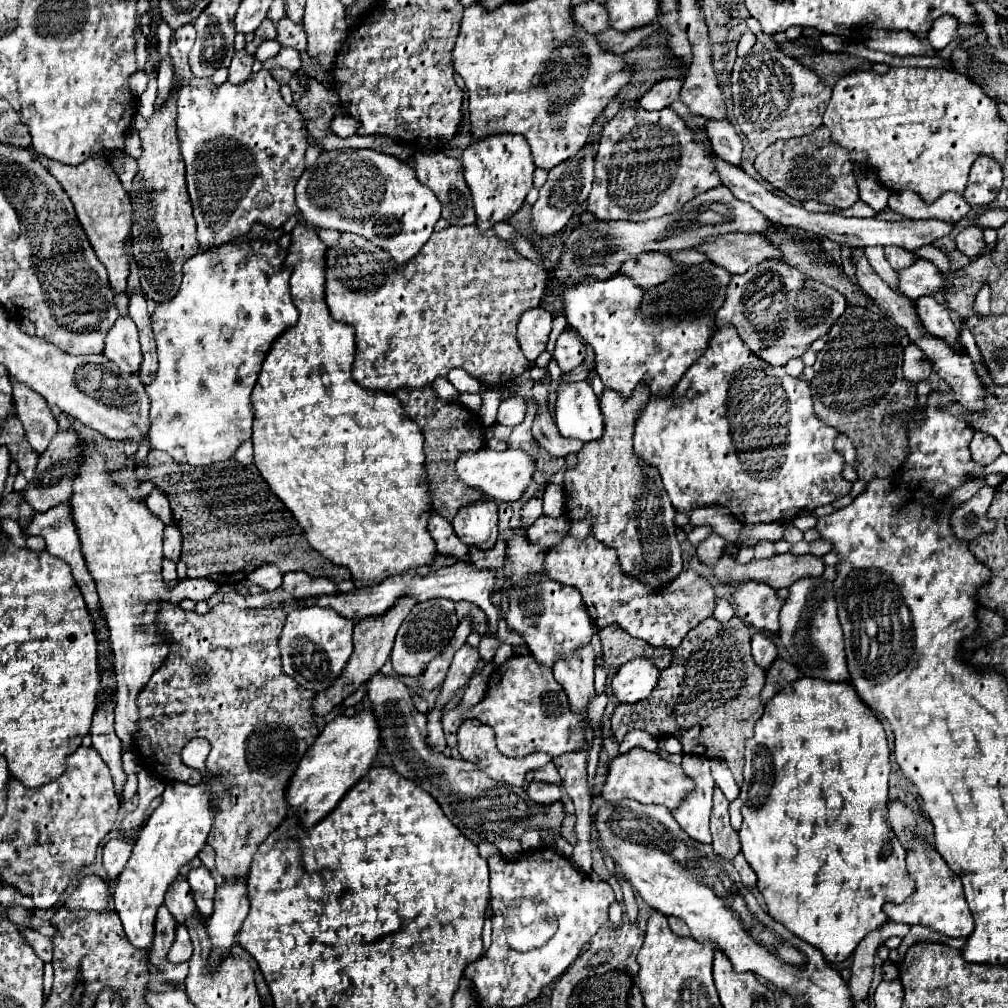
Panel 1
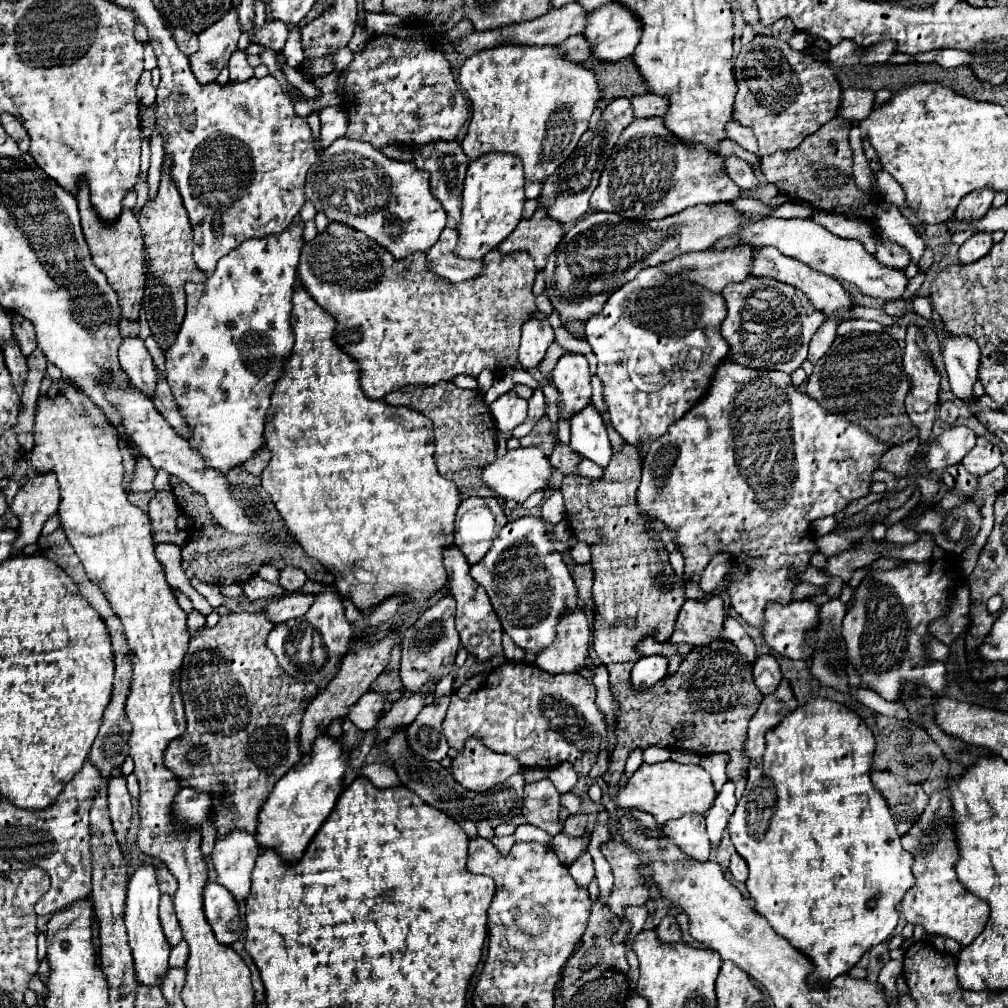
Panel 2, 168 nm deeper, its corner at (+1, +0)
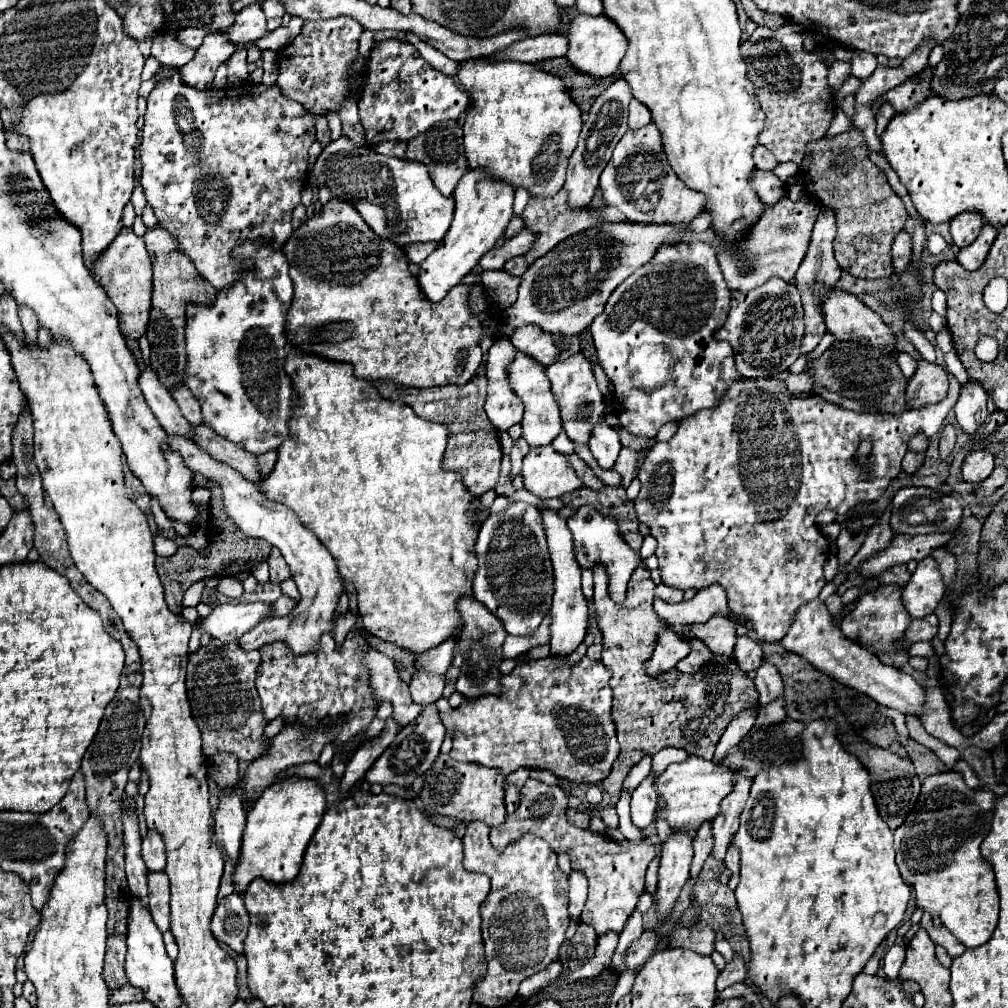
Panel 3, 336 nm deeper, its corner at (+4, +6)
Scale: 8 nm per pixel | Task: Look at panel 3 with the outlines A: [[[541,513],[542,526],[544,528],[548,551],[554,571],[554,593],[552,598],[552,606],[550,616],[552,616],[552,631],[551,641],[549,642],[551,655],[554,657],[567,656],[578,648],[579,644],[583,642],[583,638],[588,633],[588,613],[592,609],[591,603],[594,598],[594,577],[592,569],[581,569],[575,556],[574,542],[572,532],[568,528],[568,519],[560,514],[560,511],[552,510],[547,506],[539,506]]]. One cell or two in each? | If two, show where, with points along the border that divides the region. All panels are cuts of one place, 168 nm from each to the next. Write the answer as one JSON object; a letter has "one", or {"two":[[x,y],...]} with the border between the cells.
{"A":{"two":[[582,569],[581,592],[589,605]]}}

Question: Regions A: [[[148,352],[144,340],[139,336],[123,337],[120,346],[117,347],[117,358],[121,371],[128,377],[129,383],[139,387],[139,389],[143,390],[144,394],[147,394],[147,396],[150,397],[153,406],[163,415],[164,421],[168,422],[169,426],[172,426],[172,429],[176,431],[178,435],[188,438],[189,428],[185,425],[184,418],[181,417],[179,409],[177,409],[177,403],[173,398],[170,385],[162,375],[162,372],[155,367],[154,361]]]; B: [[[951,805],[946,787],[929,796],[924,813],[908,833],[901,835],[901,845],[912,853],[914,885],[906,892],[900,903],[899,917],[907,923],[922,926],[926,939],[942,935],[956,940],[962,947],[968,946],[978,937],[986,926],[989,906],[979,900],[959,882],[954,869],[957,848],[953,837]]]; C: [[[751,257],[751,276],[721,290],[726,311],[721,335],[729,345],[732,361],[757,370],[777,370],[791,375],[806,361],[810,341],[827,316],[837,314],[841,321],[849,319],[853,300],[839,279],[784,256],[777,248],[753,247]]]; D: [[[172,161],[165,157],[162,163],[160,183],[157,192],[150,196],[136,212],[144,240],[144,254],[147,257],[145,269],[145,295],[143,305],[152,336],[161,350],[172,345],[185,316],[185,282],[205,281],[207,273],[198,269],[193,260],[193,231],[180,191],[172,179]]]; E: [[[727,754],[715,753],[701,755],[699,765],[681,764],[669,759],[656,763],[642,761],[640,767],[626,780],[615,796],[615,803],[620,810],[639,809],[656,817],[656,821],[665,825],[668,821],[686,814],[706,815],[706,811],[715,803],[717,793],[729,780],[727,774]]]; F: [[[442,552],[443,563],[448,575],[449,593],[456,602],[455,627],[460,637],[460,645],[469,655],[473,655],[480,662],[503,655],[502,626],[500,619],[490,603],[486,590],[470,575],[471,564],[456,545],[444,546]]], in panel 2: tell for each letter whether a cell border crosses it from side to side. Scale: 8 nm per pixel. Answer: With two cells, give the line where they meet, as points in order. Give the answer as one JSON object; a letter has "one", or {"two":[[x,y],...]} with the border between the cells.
{"A":{"two":[[155,367],[156,381],[151,399]]},"B":"one","C":{"two":[[751,276],[769,276],[791,285],[796,285],[809,301],[826,316]]},"D":"one","E":{"two":[[699,764],[710,776],[712,788],[716,793]]},"F":"one"}

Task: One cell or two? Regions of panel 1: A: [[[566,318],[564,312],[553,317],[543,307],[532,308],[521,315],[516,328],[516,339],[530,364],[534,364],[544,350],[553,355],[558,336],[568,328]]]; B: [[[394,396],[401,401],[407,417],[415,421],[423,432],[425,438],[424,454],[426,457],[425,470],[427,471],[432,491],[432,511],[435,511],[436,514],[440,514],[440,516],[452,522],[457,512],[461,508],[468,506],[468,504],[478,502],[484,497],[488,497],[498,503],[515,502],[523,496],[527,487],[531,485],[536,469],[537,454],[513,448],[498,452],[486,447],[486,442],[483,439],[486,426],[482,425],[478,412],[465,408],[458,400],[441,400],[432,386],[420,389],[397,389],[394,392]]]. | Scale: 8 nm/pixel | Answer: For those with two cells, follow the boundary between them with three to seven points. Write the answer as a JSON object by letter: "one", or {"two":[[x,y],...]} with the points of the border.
{"A":{"two":[[554,317],[550,333],[545,349]]},"B":{"two":[[485,447],[463,453],[455,461],[455,471],[464,483],[479,489],[486,496]]}}

